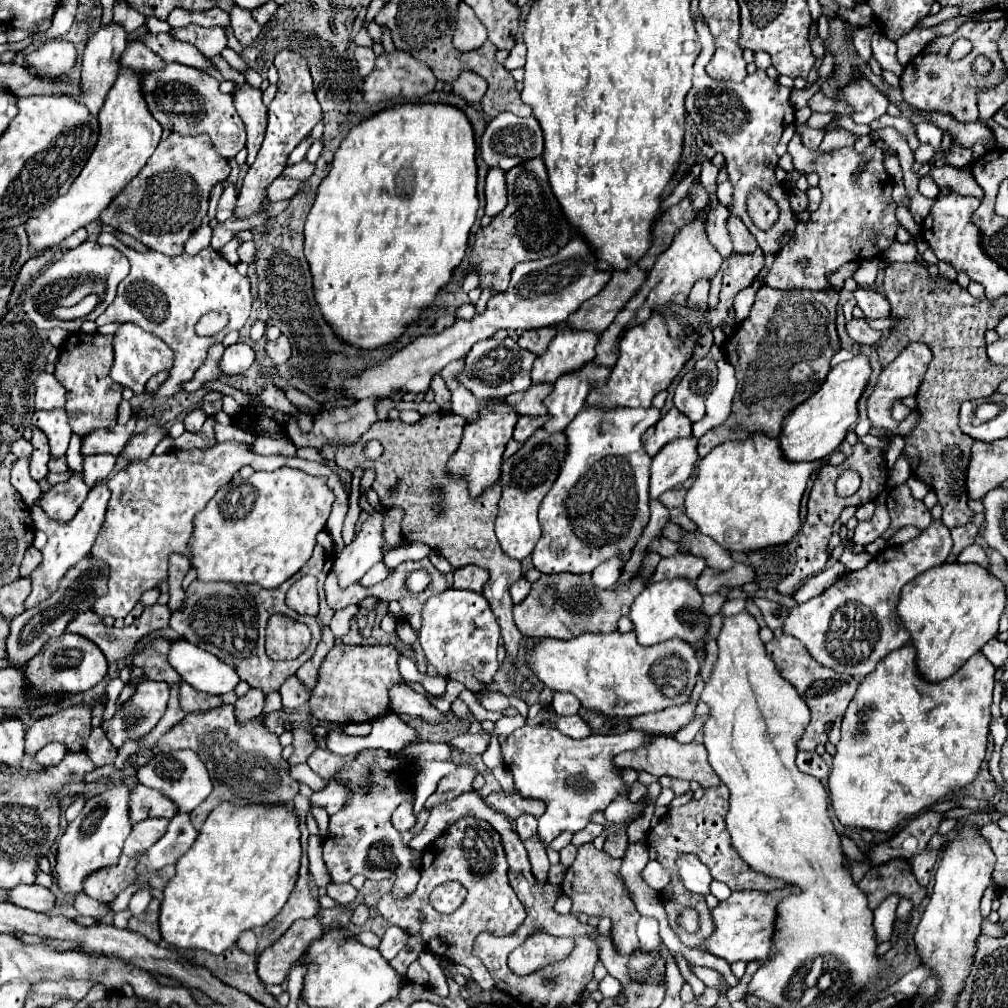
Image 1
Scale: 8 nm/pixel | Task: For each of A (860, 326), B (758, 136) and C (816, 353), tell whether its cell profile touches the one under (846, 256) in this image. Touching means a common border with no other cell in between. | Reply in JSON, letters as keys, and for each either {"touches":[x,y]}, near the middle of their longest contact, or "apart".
{"A":"apart","B":{"touches":[790,239]},"C":{"touches":[796,289]}}

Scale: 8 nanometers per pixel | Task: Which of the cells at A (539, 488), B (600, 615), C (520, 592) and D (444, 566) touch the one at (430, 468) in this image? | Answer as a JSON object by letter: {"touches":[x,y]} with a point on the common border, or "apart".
{"A":{"touches":[500,544]},"B":{"touches":[515,623]},"C":{"touches":[509,591]},"D":{"touches":[444,557]}}

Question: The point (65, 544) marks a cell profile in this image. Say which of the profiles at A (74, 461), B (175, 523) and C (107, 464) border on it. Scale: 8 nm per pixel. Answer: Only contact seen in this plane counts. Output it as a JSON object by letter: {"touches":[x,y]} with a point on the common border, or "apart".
{"A":"apart","B":{"touches":[104,517]},"C":{"touches":[97,483]}}

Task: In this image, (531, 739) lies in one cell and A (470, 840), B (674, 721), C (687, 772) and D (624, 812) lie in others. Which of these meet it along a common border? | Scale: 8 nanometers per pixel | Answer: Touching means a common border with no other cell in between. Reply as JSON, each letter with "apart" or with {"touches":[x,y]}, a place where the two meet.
{"A":"apart","B":{"touches":[645,731]},"C":{"touches":[631,750]},"D":{"touches":[614,798]}}

